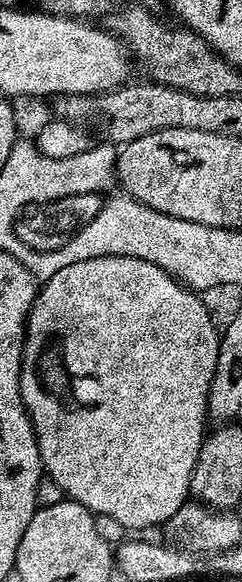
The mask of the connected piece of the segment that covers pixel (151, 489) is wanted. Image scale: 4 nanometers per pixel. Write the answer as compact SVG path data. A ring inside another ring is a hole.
M103 256L102 258L86 258L82 262L74 262L70 266L62 266L58 274L39 285L36 301L28 311L28 319L24 325L24 349L20 363L20 393L24 408L33 426L37 438L38 454L50 457L52 448L64 448L64 457L60 464L64 469L55 473L58 486L62 486L65 497L76 500L86 506L89 512L97 517L109 516L116 524L124 528L152 528L163 526L190 496L190 478L194 474L194 462L198 462L198 450L206 435L208 420L208 391L214 378L214 370L218 366L218 350L221 333L212 325L212 316L208 308L200 300L195 291L168 276L158 266L146 262L142 258L129 256ZM128 404L152 404L152 428L148 424L128 424Z

